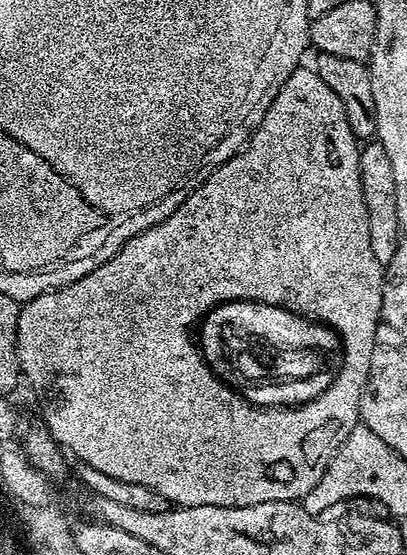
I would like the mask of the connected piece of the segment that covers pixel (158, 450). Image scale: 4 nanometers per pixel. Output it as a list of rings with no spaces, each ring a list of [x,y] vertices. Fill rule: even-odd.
[[[300,65],[289,77],[281,91],[274,97],[273,103],[266,112],[264,120],[257,125],[252,134],[252,142],[239,151],[230,161],[226,161],[209,177],[204,184],[194,189],[166,221],[138,233],[126,245],[106,261],[106,265],[98,265],[94,273],[86,273],[82,281],[74,281],[74,285],[66,285],[62,289],[54,289],[50,293],[42,293],[42,297],[34,297],[34,301],[23,304],[18,317],[16,330],[16,351],[20,355],[20,369],[23,378],[28,379],[30,386],[36,390],[40,398],[40,407],[44,410],[43,422],[52,436],[65,452],[77,455],[81,464],[102,469],[111,479],[127,483],[141,483],[168,499],[169,504],[180,507],[222,506],[242,507],[258,505],[260,502],[290,502],[303,500],[314,485],[322,477],[322,473],[330,465],[330,461],[338,453],[338,449],[350,437],[350,433],[360,423],[360,398],[370,373],[370,353],[374,349],[376,327],[380,324],[382,309],[382,289],[384,288],[385,268],[374,257],[374,249],[370,249],[370,221],[366,217],[366,201],[362,193],[360,180],[360,148],[352,123],[344,108],[343,101],[322,81],[322,77],[314,69]],[[236,295],[256,295],[256,299],[272,299],[273,305],[285,307],[307,315],[310,319],[320,319],[328,324],[333,332],[344,331],[344,339],[348,339],[348,367],[344,367],[344,375],[340,375],[340,383],[328,391],[328,395],[320,395],[308,403],[294,407],[255,407],[241,405],[240,395],[234,393],[214,373],[204,371],[204,363],[192,355],[192,347],[188,347],[188,339],[184,339],[184,327],[208,307],[208,303],[216,303],[216,299],[236,299]]]

